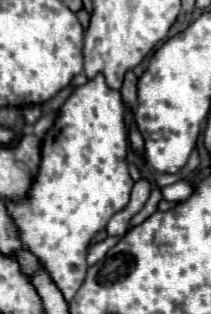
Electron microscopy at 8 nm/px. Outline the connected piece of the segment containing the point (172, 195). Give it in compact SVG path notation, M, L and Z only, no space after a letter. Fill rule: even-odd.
M182 179L182 181L176 181L174 185L162 187L161 193L163 199L166 201L182 203L182 201L186 201L194 193L194 183L188 181L188 179Z

